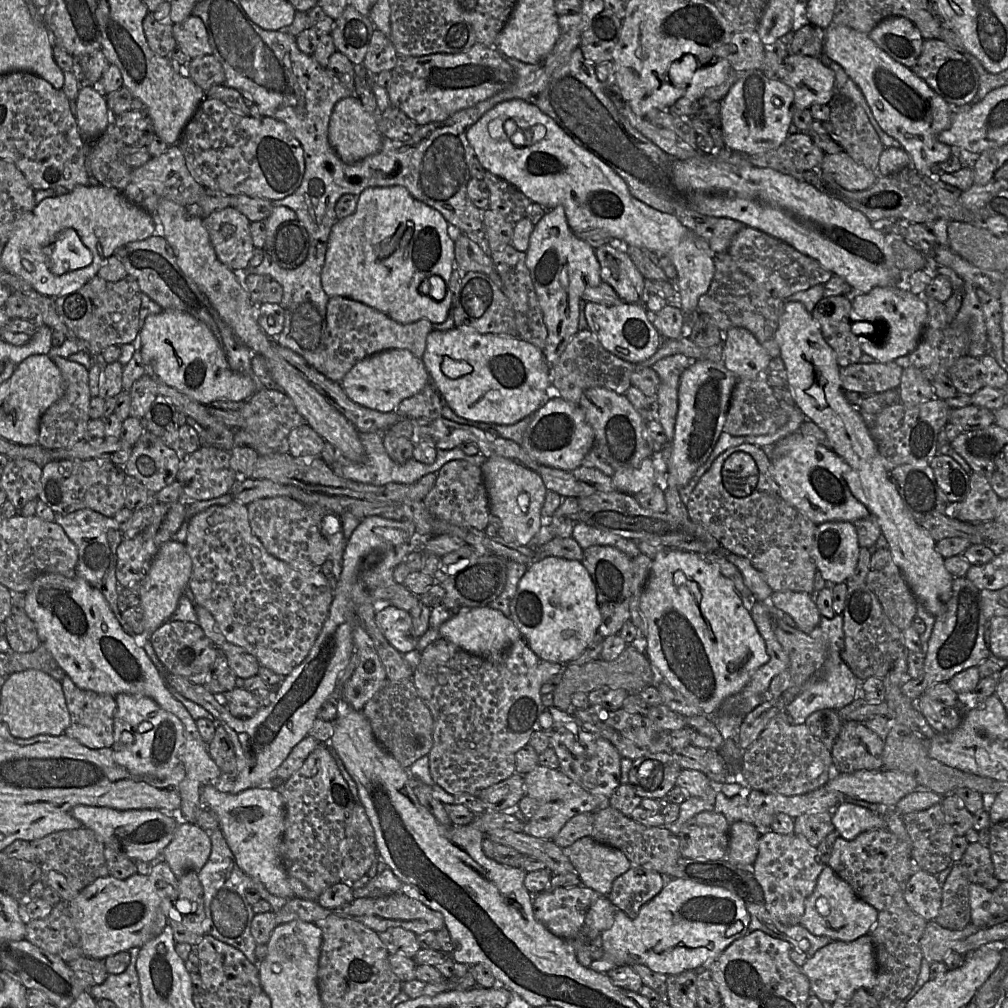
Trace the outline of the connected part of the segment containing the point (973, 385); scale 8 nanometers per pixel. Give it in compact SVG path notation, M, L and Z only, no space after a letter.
M969 355L959 358L947 373L958 392L972 395L985 386L980 358Z

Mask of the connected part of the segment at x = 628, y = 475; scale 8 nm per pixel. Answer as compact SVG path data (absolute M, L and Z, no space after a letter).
M652 457L641 462L636 468L619 468L611 477L619 492L635 495L647 487L657 485L657 471Z

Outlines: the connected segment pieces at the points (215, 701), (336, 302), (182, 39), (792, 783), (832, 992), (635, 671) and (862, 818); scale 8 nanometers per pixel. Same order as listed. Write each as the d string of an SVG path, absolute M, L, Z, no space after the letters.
M368 516L347 540L341 562L341 574L333 585L333 600L322 629L304 661L281 682L273 702L250 718L231 715L219 697L194 684L183 676L167 673L164 677L169 688L207 710L224 727L234 748L237 775L230 793L263 787L274 779L274 773L292 749L307 735L317 719L323 703L334 692L337 682L355 652L352 629L357 607L362 603L378 606L387 603L386 588L396 583L393 572L406 556L418 549L419 539L413 522L392 520L382 516Z
M342 296L331 297L326 313L326 359L323 374L340 383L347 372L359 361L390 349L407 349L422 358L428 334L433 330L428 319L400 324L374 308Z
M190 15L173 25L173 37L190 59L212 54L206 27L201 18Z
M783 712L773 717L758 739L742 753L739 776L745 786L763 793L784 796L801 795L824 786L834 774L831 752L815 738L805 724L790 725L783 720Z
M869 934L854 941L832 941L809 957L801 967L809 980L810 991L822 1002L849 1000L860 988L871 990L876 983L874 944Z
M628 644L626 649L614 660L596 659L583 665L566 666L561 673L561 681L553 691L553 706L561 711L571 711L572 695L576 692L589 693L597 688L609 687L621 688L628 693L639 693L649 685L657 685L659 680L663 679L659 673L656 673L646 654Z
M847 802L838 805L831 818L834 828L846 840L853 840L866 831L886 828L878 813Z

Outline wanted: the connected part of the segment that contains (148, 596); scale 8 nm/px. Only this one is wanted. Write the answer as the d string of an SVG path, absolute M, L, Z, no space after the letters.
M169 540L160 546L147 575L138 582L141 583L141 611L144 615L146 637L150 638L163 623L171 618L188 587L191 573L192 561L184 543Z

